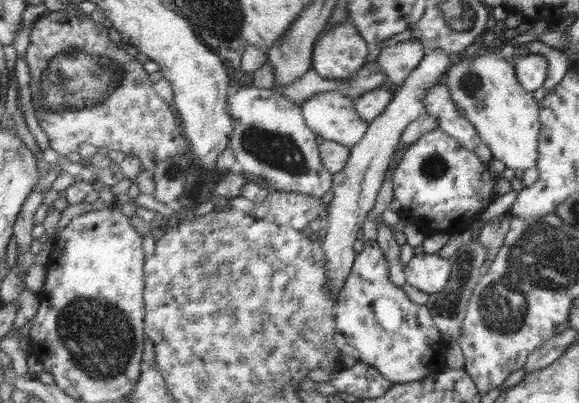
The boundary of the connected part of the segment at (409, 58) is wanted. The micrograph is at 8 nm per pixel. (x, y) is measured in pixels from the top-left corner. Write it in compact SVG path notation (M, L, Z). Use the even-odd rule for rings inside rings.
M417 39L382 49L382 53L377 58L378 64L386 74L391 92L396 94L407 77L421 64L425 55L425 47Z

